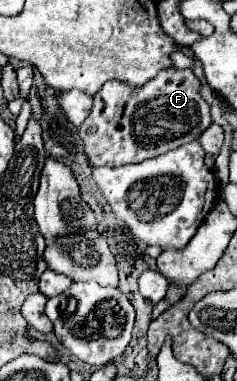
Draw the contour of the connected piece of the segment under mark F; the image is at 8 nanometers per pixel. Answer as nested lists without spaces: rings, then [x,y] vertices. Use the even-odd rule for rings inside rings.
[[[164,69],[156,79],[142,87],[130,87],[122,81],[108,81],[96,95],[90,117],[80,127],[80,139],[84,141],[86,155],[94,167],[122,167],[130,163],[142,163],[144,159],[162,155],[170,149],[196,141],[204,129],[212,123],[210,105],[200,95],[200,81],[190,69]]]

